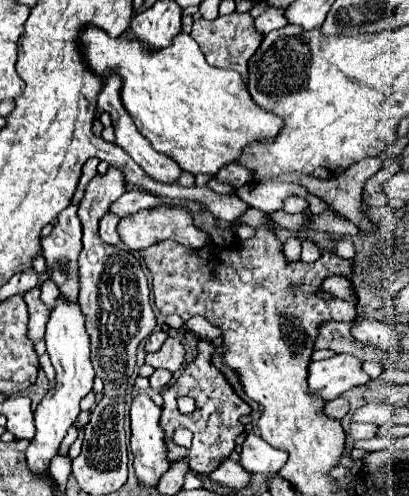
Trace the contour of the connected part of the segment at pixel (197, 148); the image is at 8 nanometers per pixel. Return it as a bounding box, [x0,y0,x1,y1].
[78,24,282,176]

